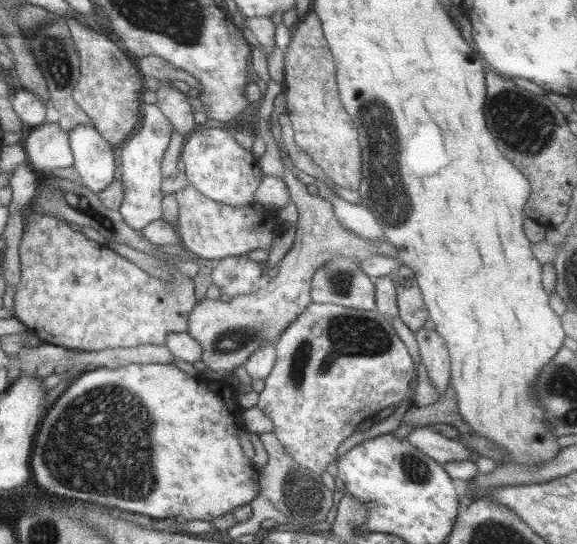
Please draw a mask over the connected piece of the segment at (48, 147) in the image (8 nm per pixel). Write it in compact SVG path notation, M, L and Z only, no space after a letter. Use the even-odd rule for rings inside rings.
M47 121L36 128L28 129L22 139L22 143L28 155L27 163L37 171L49 173L52 168L62 169L64 167L72 167L74 164L68 132L63 131L57 121Z

